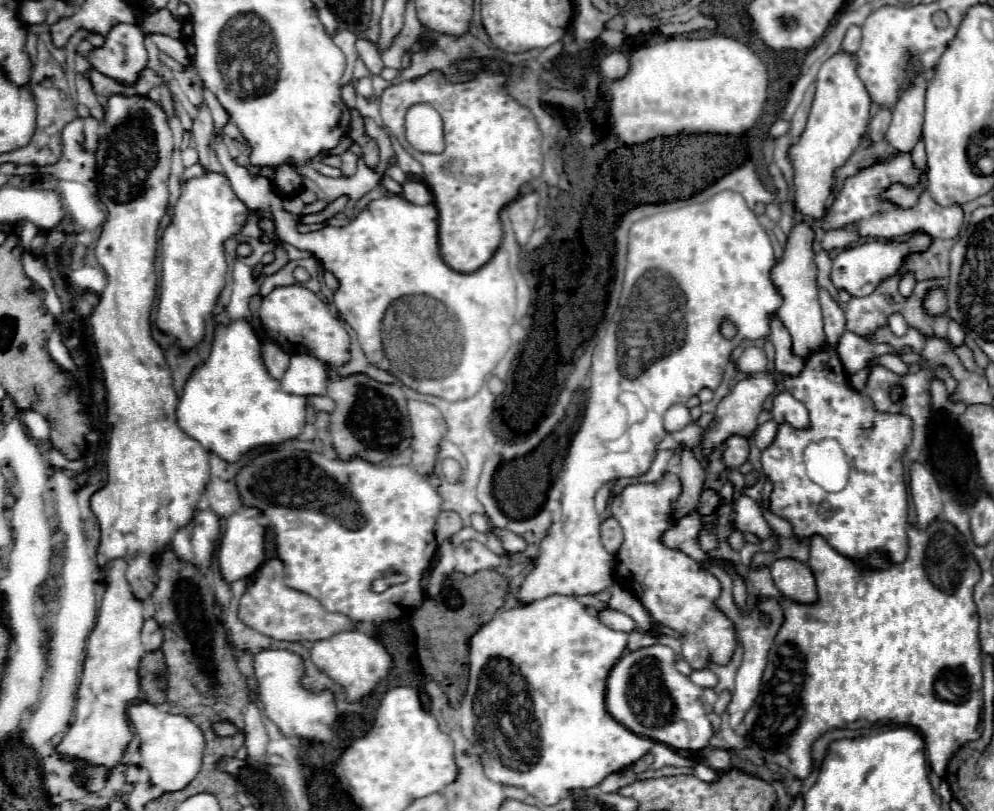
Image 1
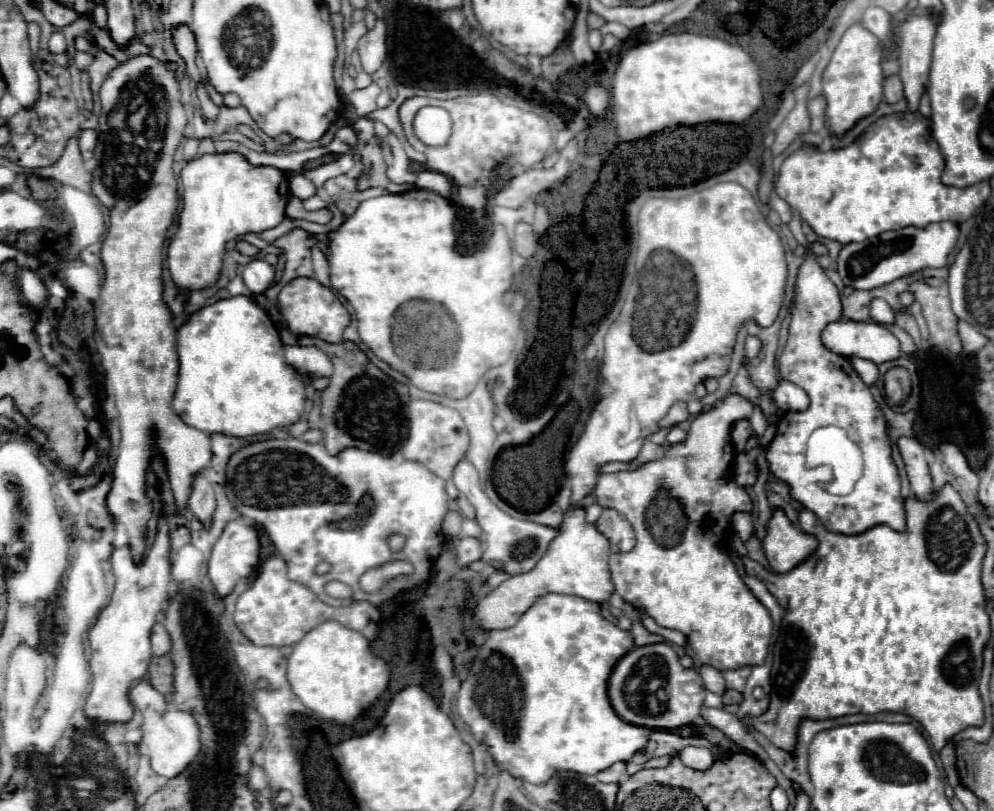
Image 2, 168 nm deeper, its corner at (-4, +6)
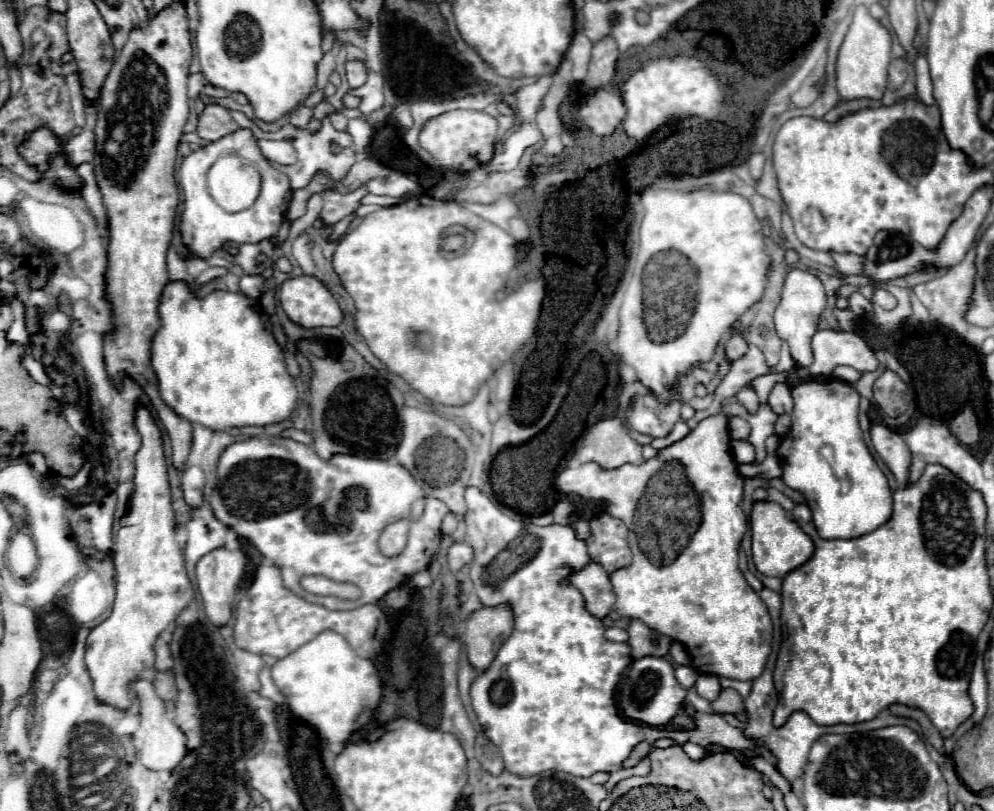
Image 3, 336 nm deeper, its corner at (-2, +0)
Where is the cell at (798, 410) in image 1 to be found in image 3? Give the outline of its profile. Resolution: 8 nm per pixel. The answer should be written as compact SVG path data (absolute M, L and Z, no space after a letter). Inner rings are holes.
M775 384L769 394L769 406L775 414L789 414L793 408L791 390L787 384Z

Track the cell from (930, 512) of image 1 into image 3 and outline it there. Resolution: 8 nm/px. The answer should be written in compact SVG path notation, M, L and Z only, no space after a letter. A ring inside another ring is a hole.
M871 424L869 434L879 458L887 464L899 482L907 484L907 444L903 444L903 438L883 424Z

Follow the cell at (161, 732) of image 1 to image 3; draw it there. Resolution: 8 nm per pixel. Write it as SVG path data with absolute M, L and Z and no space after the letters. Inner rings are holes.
M135 680L133 690L137 692L137 698L141 702L141 728L133 734L133 744L135 744L137 756L139 756L141 764L151 768L151 770L171 772L183 760L183 756L187 754L187 746L185 746L187 738L183 736L183 732L179 732L175 722L167 716L165 702L157 696L153 682Z

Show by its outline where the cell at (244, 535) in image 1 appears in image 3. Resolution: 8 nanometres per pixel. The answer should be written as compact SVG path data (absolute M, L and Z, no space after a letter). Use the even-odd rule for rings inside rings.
M217 548L199 560L199 564L197 564L197 590L199 590L201 602L203 602L203 610L215 626L225 626L229 622L235 588L237 588L239 580L243 578L243 574L245 574L245 554L241 550L231 552L225 548Z

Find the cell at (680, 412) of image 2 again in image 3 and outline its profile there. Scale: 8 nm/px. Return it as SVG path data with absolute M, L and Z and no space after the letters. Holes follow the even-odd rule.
M653 394L635 396L629 410L625 412L625 422L629 428L647 436L667 436L679 416L681 402L661 402Z

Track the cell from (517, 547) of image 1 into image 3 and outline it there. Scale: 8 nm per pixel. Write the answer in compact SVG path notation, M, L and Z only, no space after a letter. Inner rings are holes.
M467 488L465 492L465 500L467 500L467 514L465 514L465 524L467 524L467 542L469 546L475 550L475 556L473 556L473 562L471 562L471 580L473 580L473 588L481 600L483 606L499 606L499 604L509 604L511 610L513 610L513 632L511 636L503 642L503 646L499 648L493 664L489 666L487 672L479 674L477 680L473 682L471 686L471 704L473 704L473 710L477 714L477 720L479 724L483 726L483 732L485 736L495 744L499 746L501 750L501 756L503 756L503 762L505 762L505 768L511 772L511 774L517 774L517 776L533 776L533 774L539 774L539 772L545 772L545 770L557 770L557 772L567 772L567 774L573 774L573 776L581 776L581 778L589 778L591 774L595 772L615 772L621 768L623 760L631 754L631 750L644 739L644 726L639 722L634 722L625 718L619 708L617 708L617 700L615 700L615 694L617 694L617 688L619 688L619 682L623 678L623 672L627 670L627 666L633 662L631 660L631 648L629 644L625 642L609 642L603 632L605 632L605 626L599 618L591 616L585 608L585 602L583 602L583 594L569 582L569 574L585 568L591 558L587 554L587 544L583 540L575 540L575 532L571 532L569 526L559 526L559 524L551 524L551 526L535 526L535 524L523 524L521 520L513 520L509 516L505 516L497 506L493 506L493 502L483 494L479 492L477 488Z

